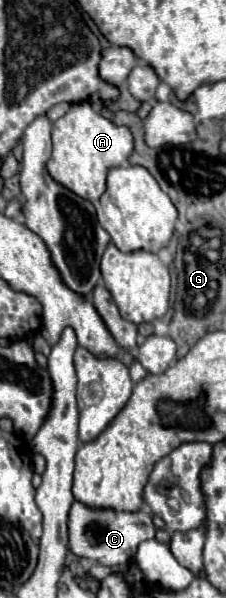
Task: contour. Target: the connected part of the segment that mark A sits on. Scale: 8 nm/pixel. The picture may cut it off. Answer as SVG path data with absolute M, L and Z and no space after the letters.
M87 101L73 103L71 109L53 123L53 153L49 157L49 175L87 201L97 201L105 191L109 167L127 165L133 153L133 135L129 127L115 125L101 113L93 111Z

